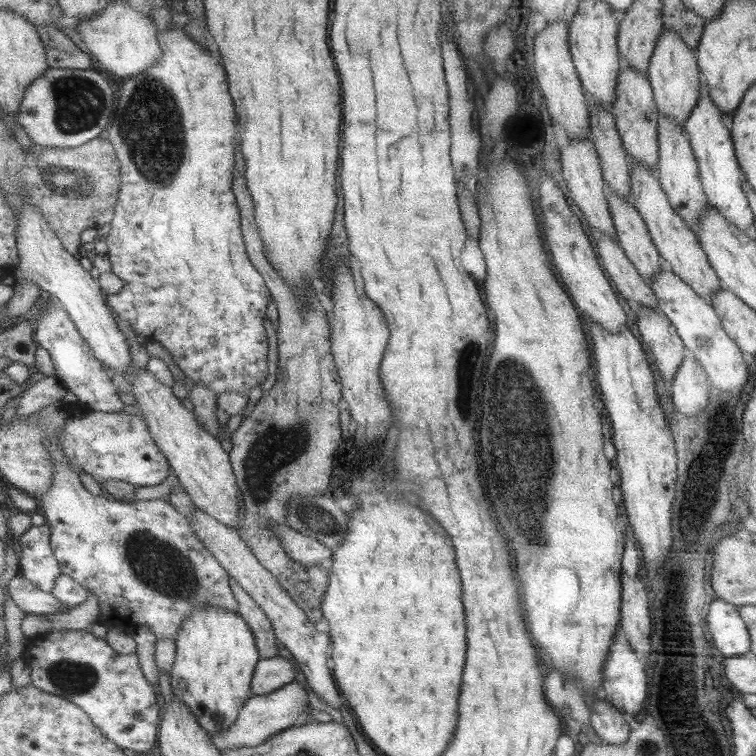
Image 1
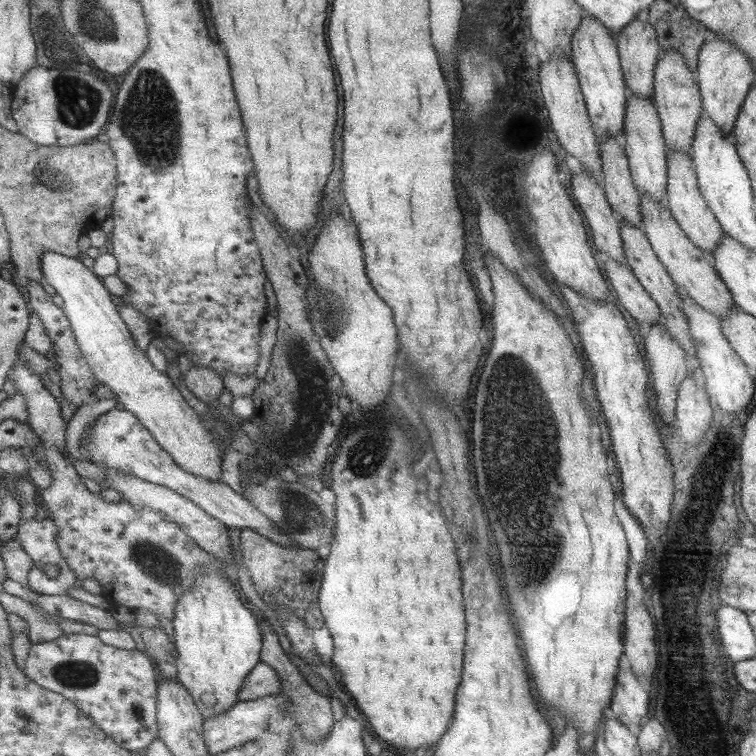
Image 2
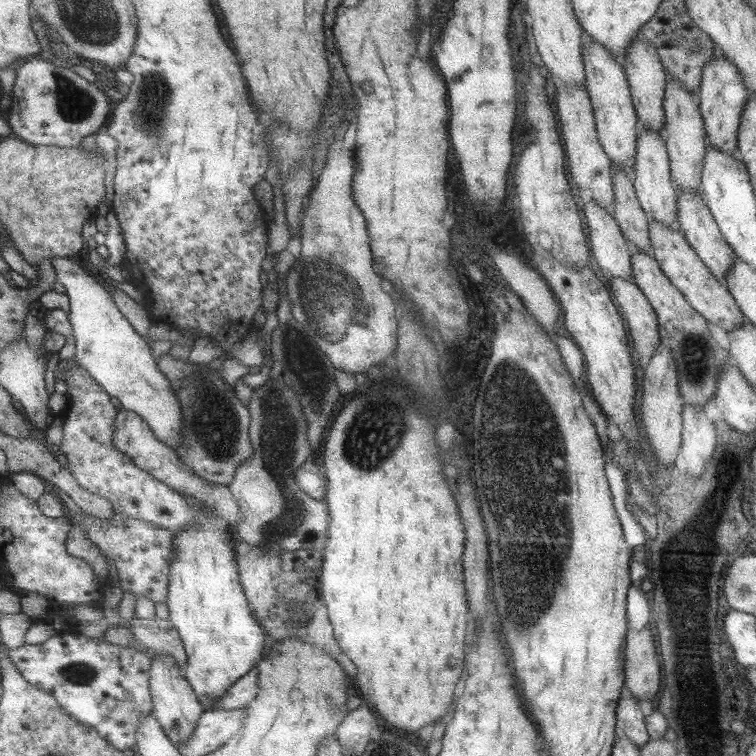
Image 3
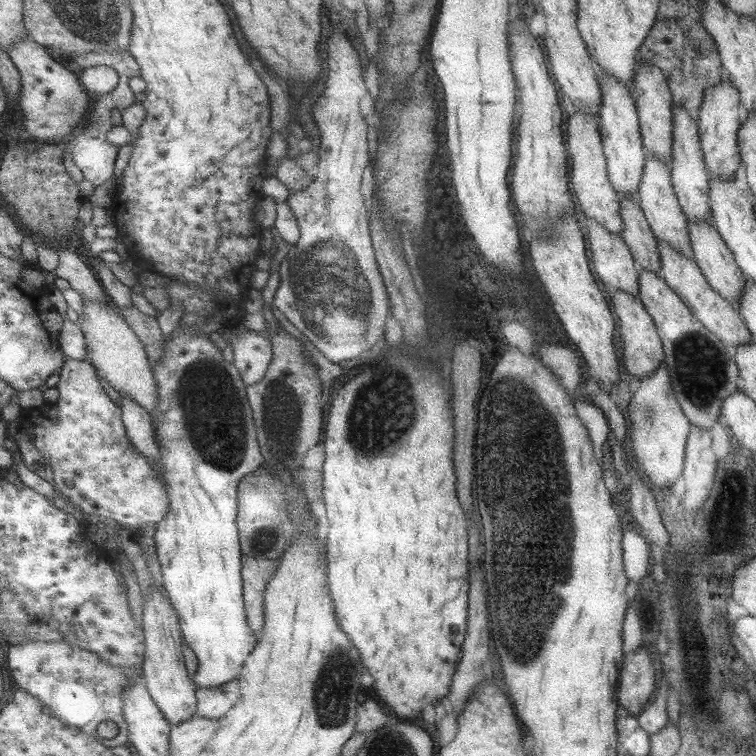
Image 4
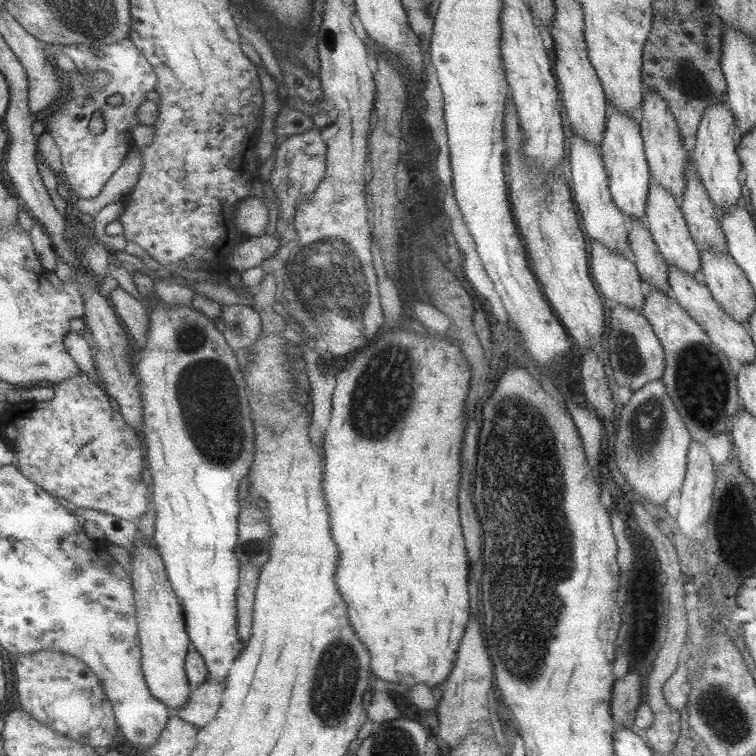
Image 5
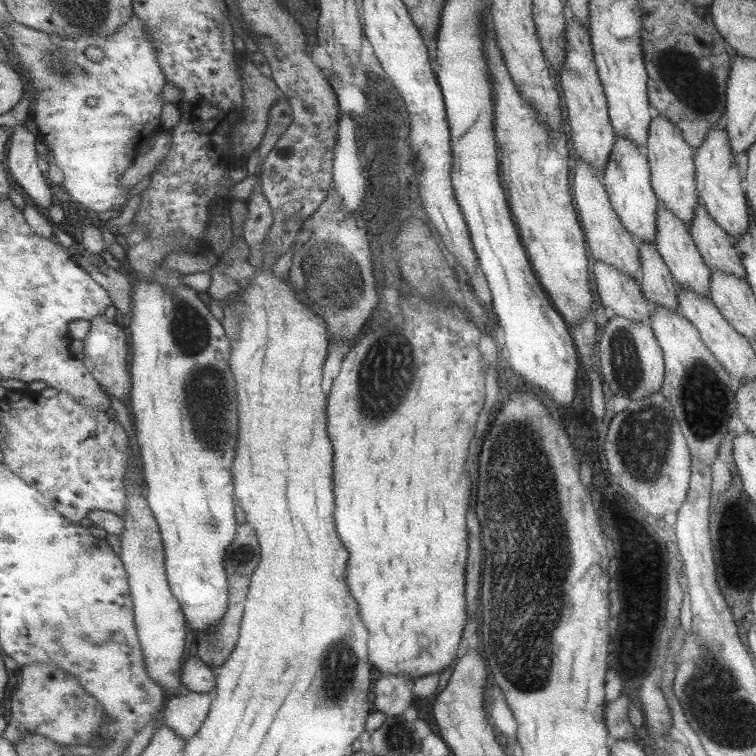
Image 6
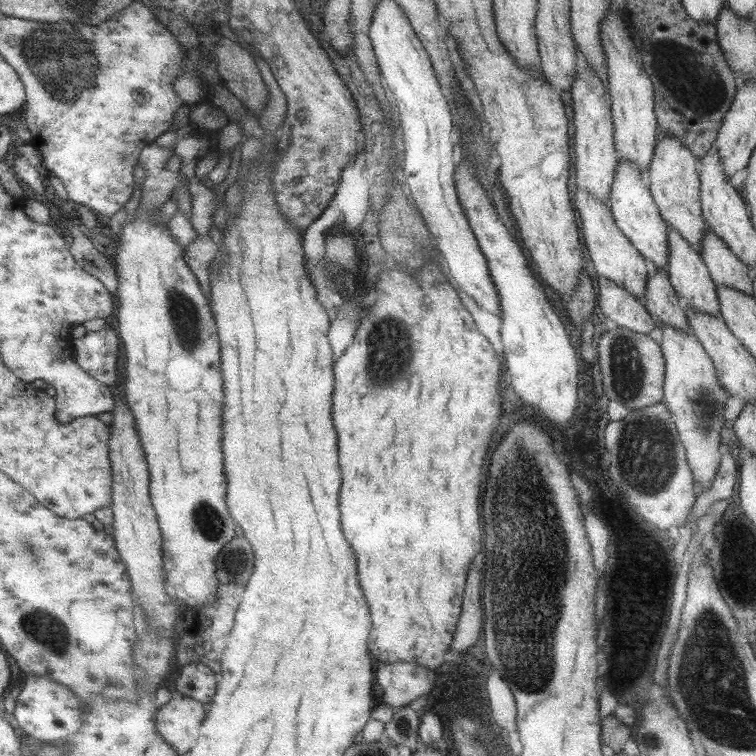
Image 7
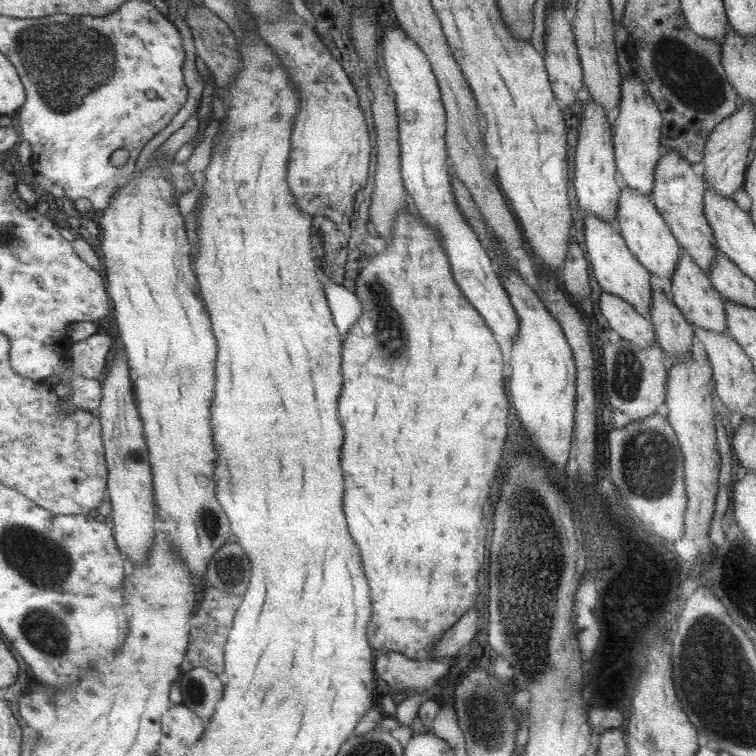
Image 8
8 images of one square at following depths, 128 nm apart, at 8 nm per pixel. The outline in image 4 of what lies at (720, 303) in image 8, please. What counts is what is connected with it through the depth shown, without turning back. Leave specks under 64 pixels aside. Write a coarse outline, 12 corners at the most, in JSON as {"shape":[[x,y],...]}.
{"shape":[[648,156],[637,199],[658,242],[693,259],[668,164]]}

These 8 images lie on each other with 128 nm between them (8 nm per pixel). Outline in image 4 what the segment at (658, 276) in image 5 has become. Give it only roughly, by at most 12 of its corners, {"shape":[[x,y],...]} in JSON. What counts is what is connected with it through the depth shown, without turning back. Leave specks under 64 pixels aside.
{"shape":[[619,198],[621,238],[642,268],[659,274],[659,242],[637,198]]}

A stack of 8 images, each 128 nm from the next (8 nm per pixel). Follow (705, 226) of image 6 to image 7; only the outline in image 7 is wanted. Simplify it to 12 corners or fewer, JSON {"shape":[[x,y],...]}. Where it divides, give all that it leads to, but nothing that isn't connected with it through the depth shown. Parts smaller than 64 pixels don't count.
{"shape":[[710,228],[700,254],[717,286],[753,296],[754,271]]}

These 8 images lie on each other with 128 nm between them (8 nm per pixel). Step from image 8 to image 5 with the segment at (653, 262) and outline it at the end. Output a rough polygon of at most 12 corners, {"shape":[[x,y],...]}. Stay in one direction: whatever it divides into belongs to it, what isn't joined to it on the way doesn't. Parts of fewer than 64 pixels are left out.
{"shape":[[607,108],[599,149],[616,206],[643,220],[652,173],[638,119]]}

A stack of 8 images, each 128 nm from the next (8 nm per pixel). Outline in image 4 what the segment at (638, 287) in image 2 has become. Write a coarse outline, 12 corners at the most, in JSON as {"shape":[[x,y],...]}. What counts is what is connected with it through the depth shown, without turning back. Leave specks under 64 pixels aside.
{"shape":[[612,291],[618,350],[629,376],[654,374],[665,352],[639,298]]}

